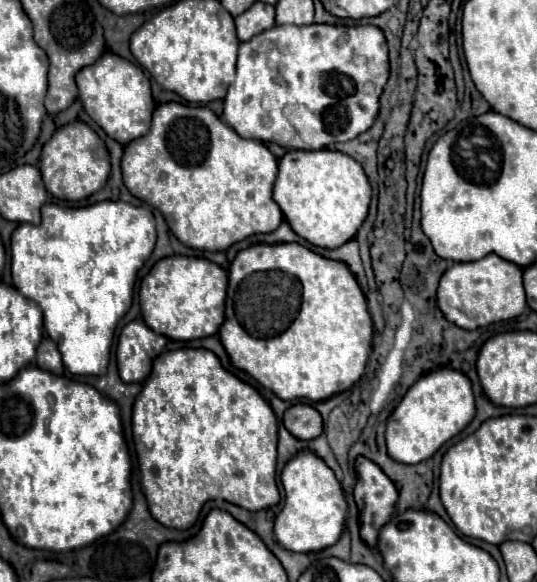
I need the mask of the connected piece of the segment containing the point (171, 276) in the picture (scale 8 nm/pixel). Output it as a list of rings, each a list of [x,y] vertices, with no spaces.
[[[166,256],[140,282],[140,308],[148,328],[172,340],[198,340],[218,334],[225,320],[228,273],[202,256]]]

